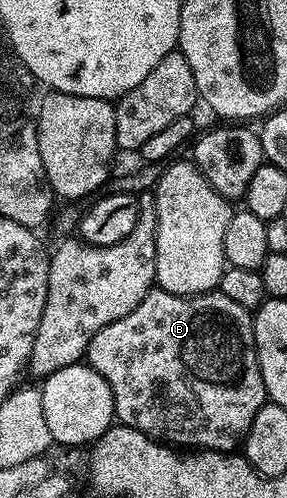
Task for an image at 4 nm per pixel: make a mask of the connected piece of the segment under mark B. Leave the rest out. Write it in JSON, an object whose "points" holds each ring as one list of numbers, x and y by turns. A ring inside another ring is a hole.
{"points":[[151,289,144,297,144,301,140,301,140,305,136,305,136,309,128,313,128,317,120,317,120,321,112,321,112,325,104,325,104,329,100,329,96,337,92,337,84,359,89,367,100,373,100,377,104,377,104,381,108,381,114,398,115,420,121,426,142,431,150,438,167,445,181,445,186,449,233,452,237,448,234,446,237,443,239,446,245,440,256,413,268,401,264,389,264,377,260,373,260,365,256,357,254,321,251,312,236,305,236,301,231,301,229,297,224,297,217,289,205,295,173,295,161,289]]}

